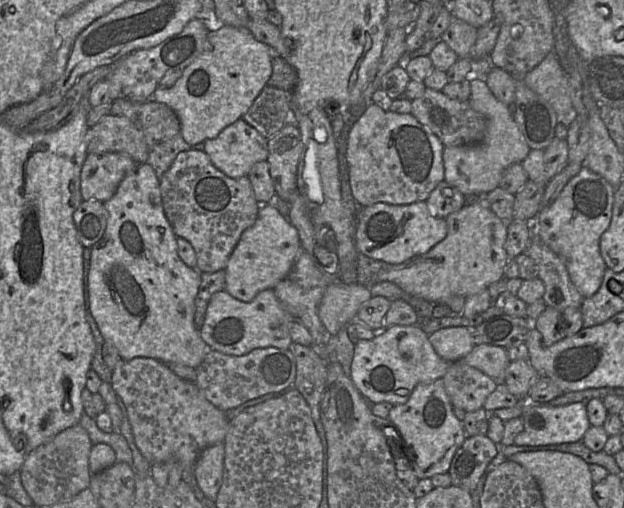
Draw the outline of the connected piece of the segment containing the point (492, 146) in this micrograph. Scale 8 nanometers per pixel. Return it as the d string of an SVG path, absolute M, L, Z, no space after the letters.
M482 75L470 78L471 94L469 104L473 110L486 119L486 132L483 139L474 144L444 147L444 180L455 186L462 194L485 196L499 187L505 170L512 164L522 163L531 148L526 143L510 110L489 90Z

